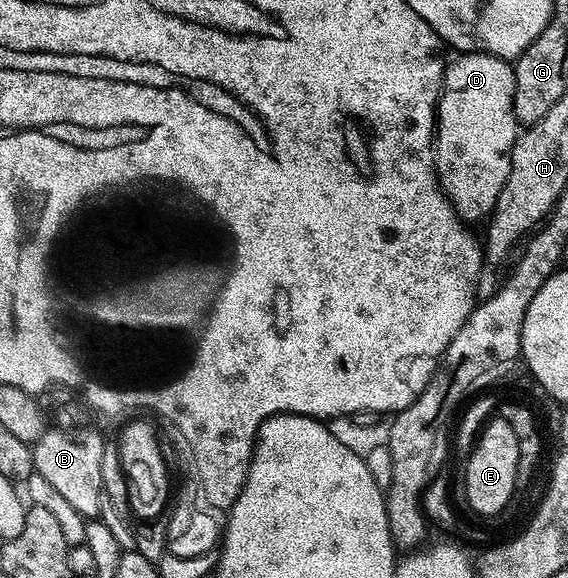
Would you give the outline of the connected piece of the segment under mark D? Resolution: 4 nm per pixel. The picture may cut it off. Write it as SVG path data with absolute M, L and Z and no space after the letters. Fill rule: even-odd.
M465 52L446 65L441 96L437 100L435 165L441 191L462 223L484 223L493 213L499 192L503 192L503 184L507 184L507 176L511 172L511 152L519 133L514 104L515 72L506 59L497 58L493 54Z

